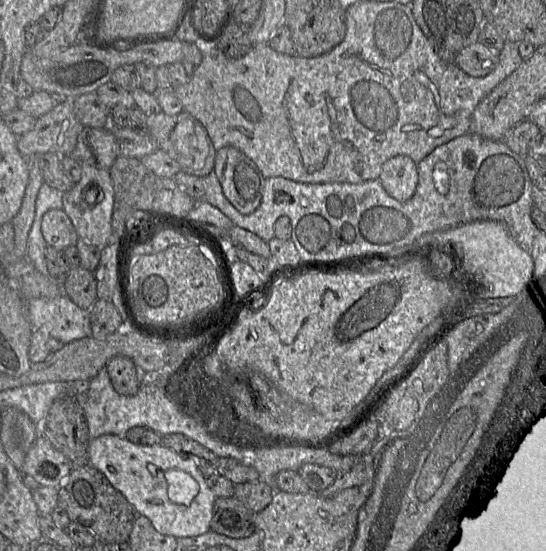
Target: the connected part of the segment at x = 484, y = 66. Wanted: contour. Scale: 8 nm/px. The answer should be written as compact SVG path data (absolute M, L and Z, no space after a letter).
M476 42L462 49L454 63L472 77L484 77L497 67L499 51Z

